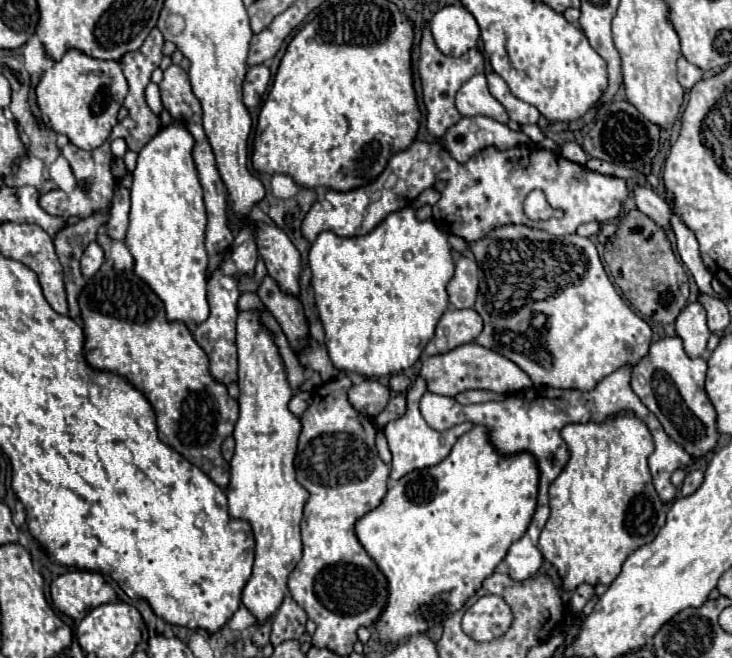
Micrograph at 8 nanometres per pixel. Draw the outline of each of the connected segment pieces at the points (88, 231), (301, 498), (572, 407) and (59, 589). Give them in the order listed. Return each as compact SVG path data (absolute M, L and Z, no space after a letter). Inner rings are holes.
M99 210L89 218L79 220L75 226L67 226L59 230L59 234L53 236L55 252L63 264L65 270L65 290L67 290L67 302L69 302L69 316L79 316L77 296L81 288L85 286L85 280L79 270L79 258L83 250L95 240L97 230L107 220L107 210Z
M241 312L237 320L237 358L239 358L239 420L235 424L233 438L237 442L235 454L231 460L231 482L227 488L229 498L229 516L239 518L251 524L255 538L255 566L249 582L243 588L241 602L253 614L257 622L265 622L281 606L287 592L287 576L293 572L301 560L301 534L299 524L303 518L303 506L309 498L309 492L295 480L295 452L297 438L301 432L301 422L287 408L295 390L287 384L287 374L279 356L279 350L273 342L273 334L261 324L257 312Z
M621 366L619 370L615 370L613 374L603 378L601 382L597 382L597 386L591 392L561 390L561 388L547 388L547 386L545 388L527 388L527 390L511 392L503 400L469 404L469 406L459 404L455 398L439 396L439 394L433 394L433 392L423 394L423 398L419 402L419 410L421 410L421 416L425 418L425 422L433 430L443 432L447 428L453 428L457 424L461 424L461 422L471 422L475 426L485 426L489 430L489 442L493 444L493 448L499 454L513 456L513 454L529 452L537 460L537 468L539 468L537 510L535 510L531 526L527 528L523 538L513 542L511 548L507 550L507 556L505 556L505 564L509 566L509 576L513 580L527 580L529 576L533 576L541 568L543 556L537 548L537 538L539 538L539 532L541 532L541 528L545 526L545 522L550 516L547 488L559 476L559 472L563 470L563 466L569 460L569 450L567 450L567 446L565 446L565 442L559 434L565 424L587 422L587 420L601 422L607 416L617 414L619 410L633 410L647 424L647 428L651 430L653 440L655 440L655 452L649 456L649 470L653 474L655 490L659 492L663 502L671 502L675 498L677 490L675 490L675 486L671 484L669 478L677 468L685 468L687 462L691 462L691 456L665 434L665 430L659 424L659 420L655 418L655 414L651 414L647 410L647 406L643 402L639 402L639 396L631 390L631 384L629 384L631 372L633 372L633 366Z
M73 570L51 582L51 598L59 612L73 620L85 618L93 608L115 602L115 590L103 580L99 572Z

